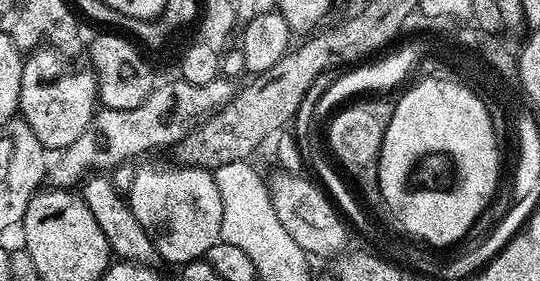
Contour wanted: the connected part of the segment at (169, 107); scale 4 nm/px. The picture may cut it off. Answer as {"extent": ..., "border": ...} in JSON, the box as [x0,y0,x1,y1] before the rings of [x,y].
{"extent":[48,76,239,188],"border":[[[220,76],[211,82],[188,83],[175,78],[173,82],[161,83],[137,107],[131,110],[111,110],[102,107],[93,116],[87,130],[83,132],[58,156],[57,162],[48,167],[48,183],[55,188],[76,187],[91,171],[111,170],[125,161],[136,159],[149,150],[161,146],[175,146],[187,136],[206,116],[211,116],[225,108],[239,91],[231,78]]]}

